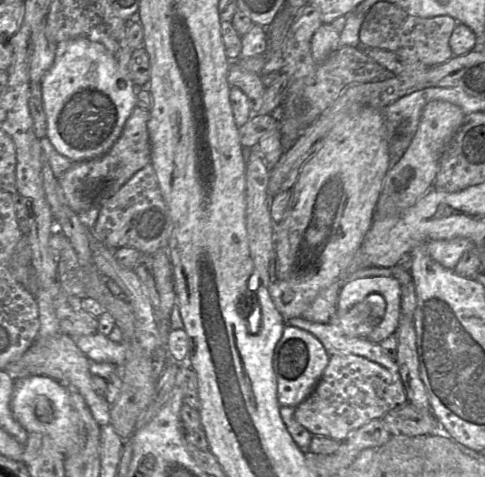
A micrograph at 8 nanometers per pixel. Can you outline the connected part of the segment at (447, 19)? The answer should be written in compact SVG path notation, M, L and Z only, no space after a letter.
M379 1L370 8L362 22L359 31L360 47L413 55L427 66L436 66L454 57L449 38L457 24L458 22L448 15L421 18L408 14L396 4Z

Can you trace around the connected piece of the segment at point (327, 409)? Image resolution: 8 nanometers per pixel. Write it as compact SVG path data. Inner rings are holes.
M333 354L314 391L295 408L294 417L312 435L342 442L353 431L372 420L382 419L405 403L407 399L400 376L362 356Z

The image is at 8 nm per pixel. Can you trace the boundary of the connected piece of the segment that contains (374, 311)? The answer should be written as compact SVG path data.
M370 293L346 313L334 314L328 324L335 324L348 337L366 338L382 321L385 310L384 297Z

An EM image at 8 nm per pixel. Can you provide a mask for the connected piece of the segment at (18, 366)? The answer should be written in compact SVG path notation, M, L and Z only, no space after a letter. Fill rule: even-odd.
M58 332L48 338L36 339L20 359L10 364L4 370L14 377L14 382L17 377L41 375L51 377L62 385L66 384L72 386L84 398L94 419L99 426L102 427L110 423L111 405L93 389L89 363L90 360L78 348L74 339L62 332Z

